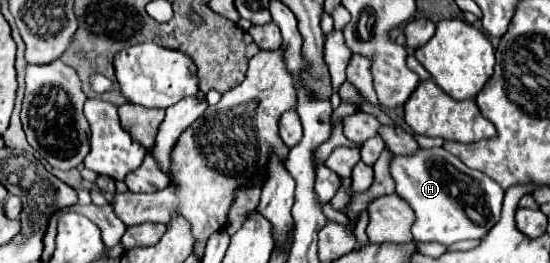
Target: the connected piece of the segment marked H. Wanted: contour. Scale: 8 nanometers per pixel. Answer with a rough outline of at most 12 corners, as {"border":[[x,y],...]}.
{"border":[[444,147],[396,155],[420,243],[482,239],[504,189]]}

